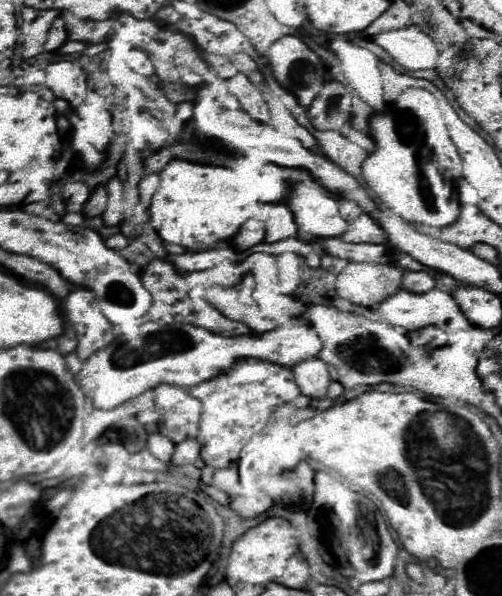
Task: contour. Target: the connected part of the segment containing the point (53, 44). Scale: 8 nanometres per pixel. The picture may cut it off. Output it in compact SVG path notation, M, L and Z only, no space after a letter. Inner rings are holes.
M58 17L54 19L52 27L50 27L50 33L48 33L48 39L44 43L44 49L46 51L58 51L68 39L68 33L66 33L66 25L64 25L64 19Z

